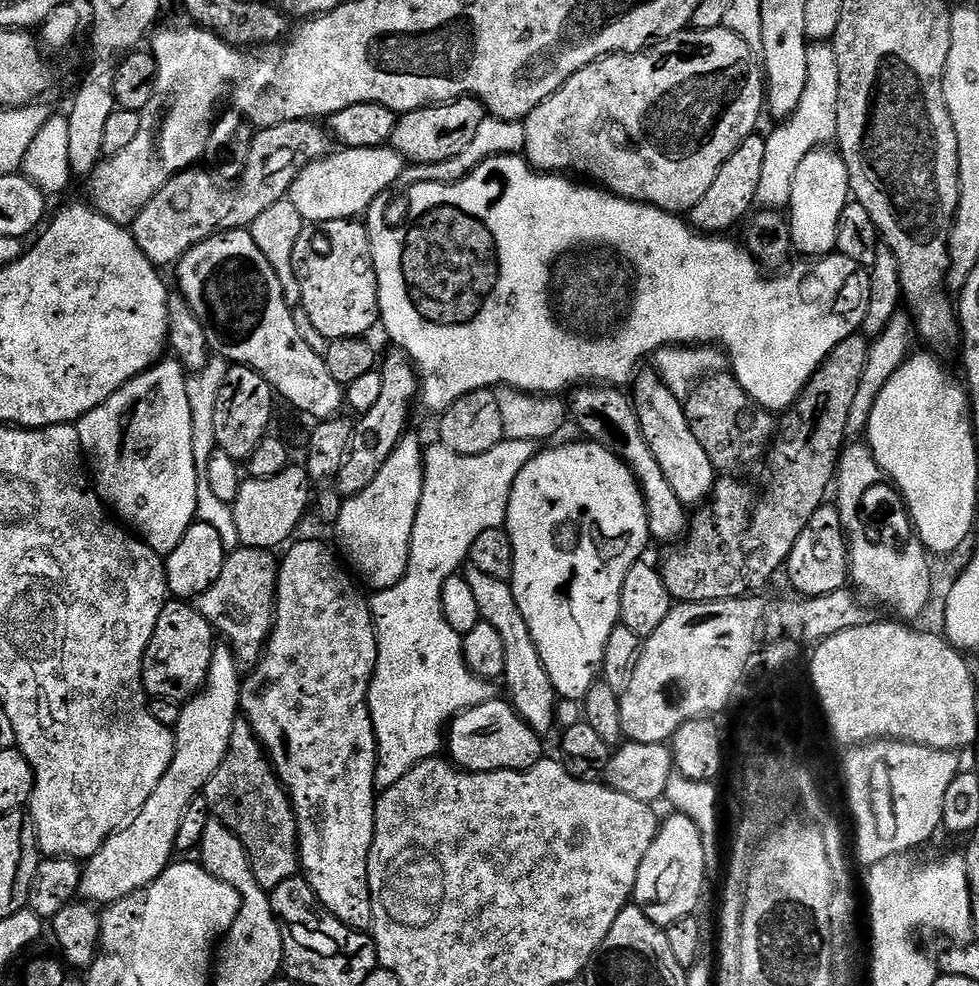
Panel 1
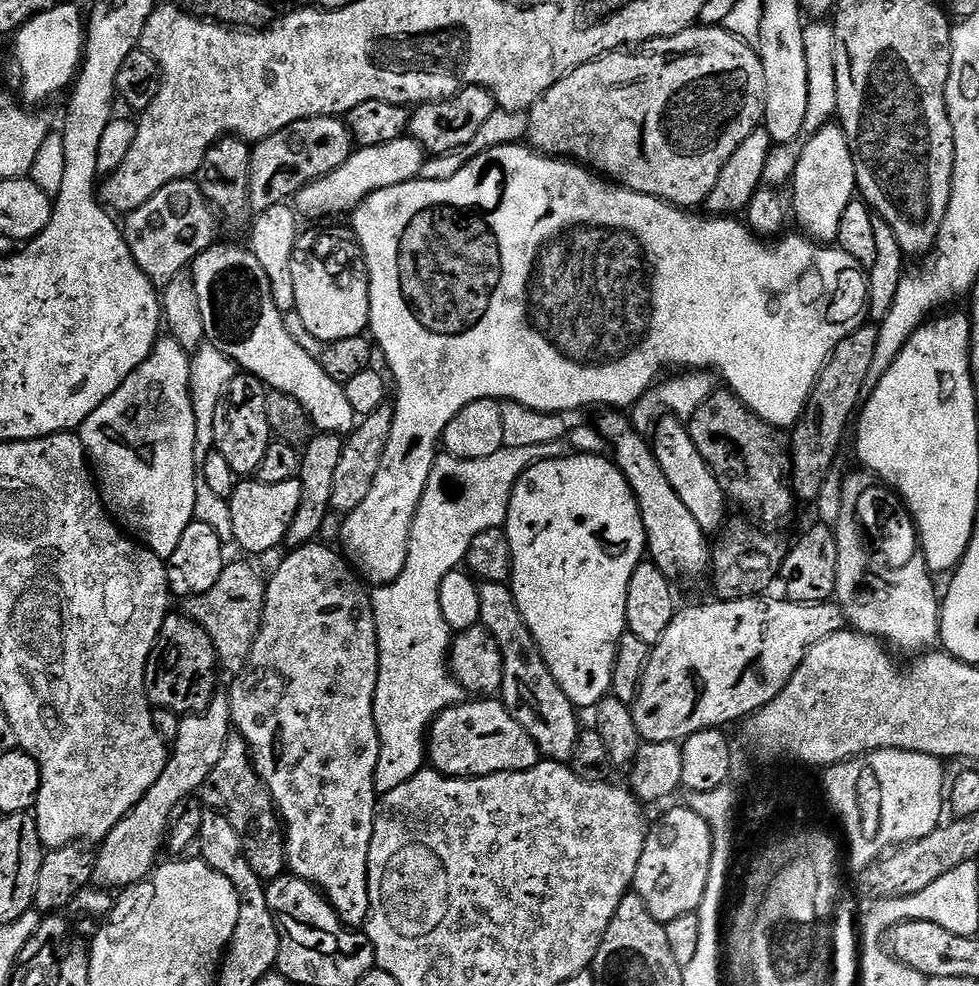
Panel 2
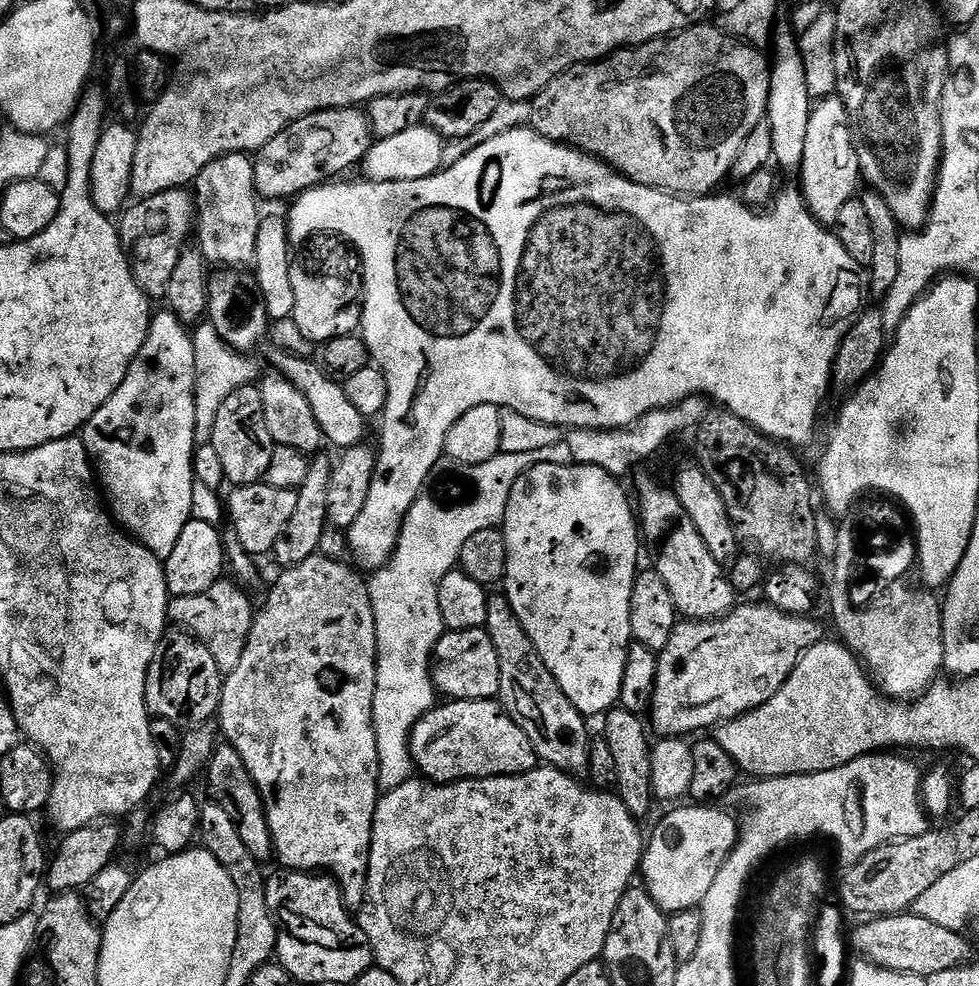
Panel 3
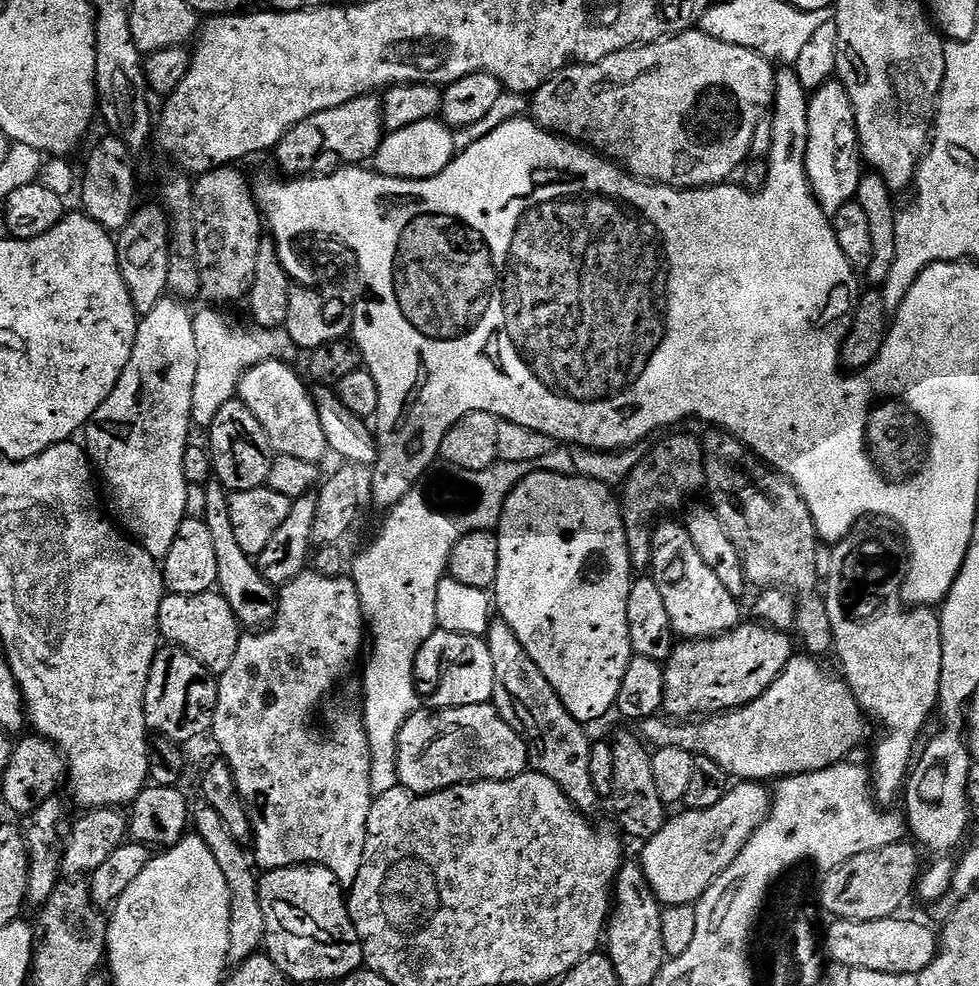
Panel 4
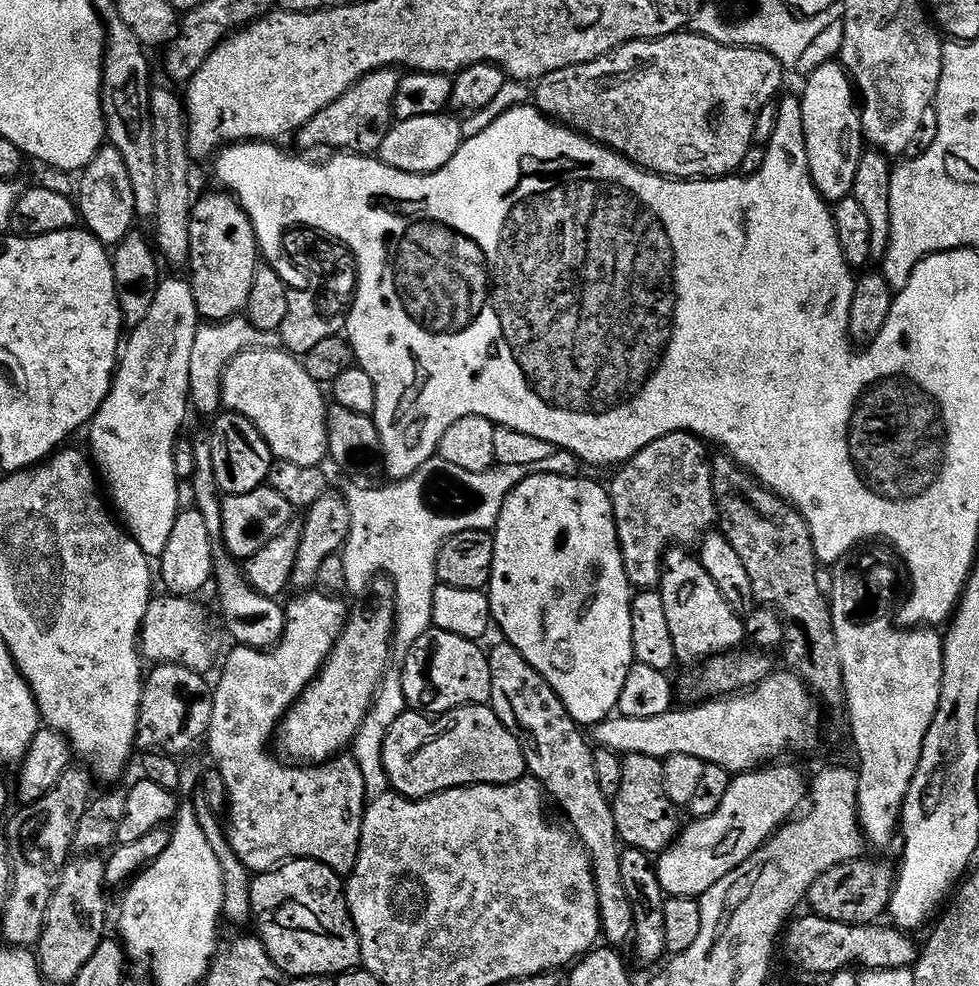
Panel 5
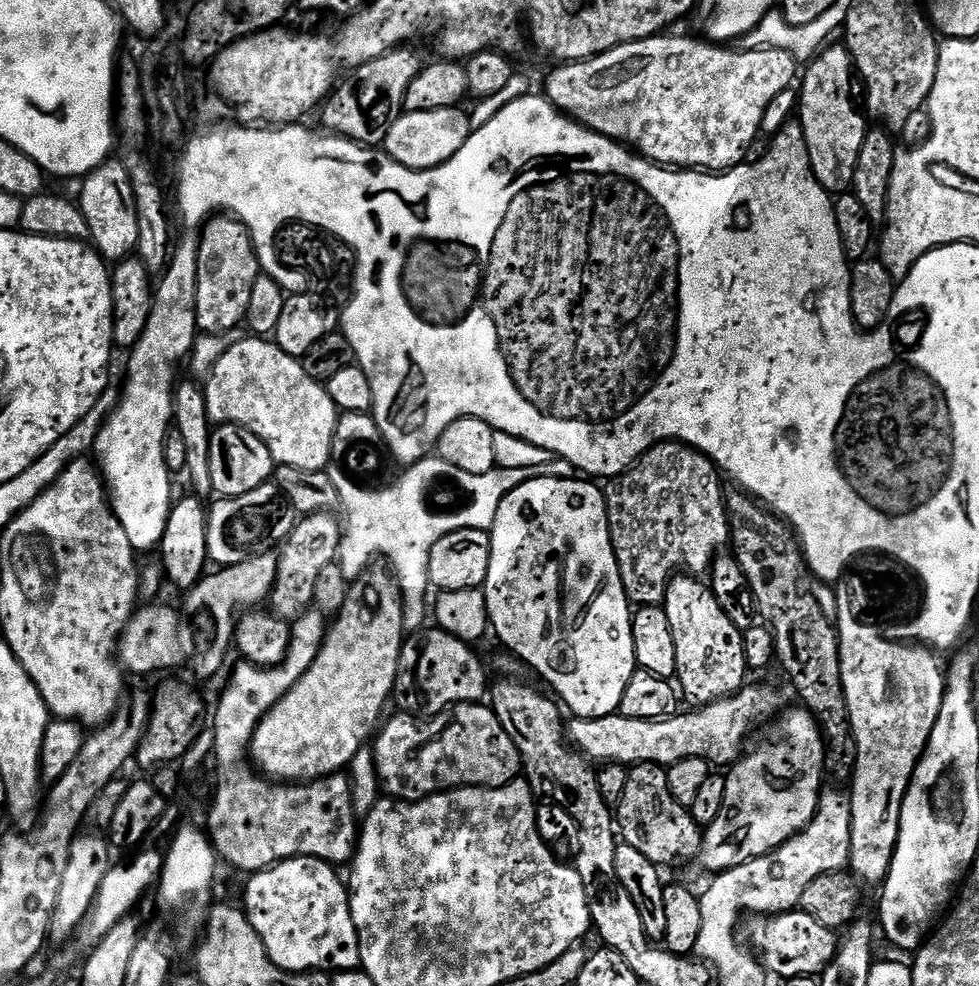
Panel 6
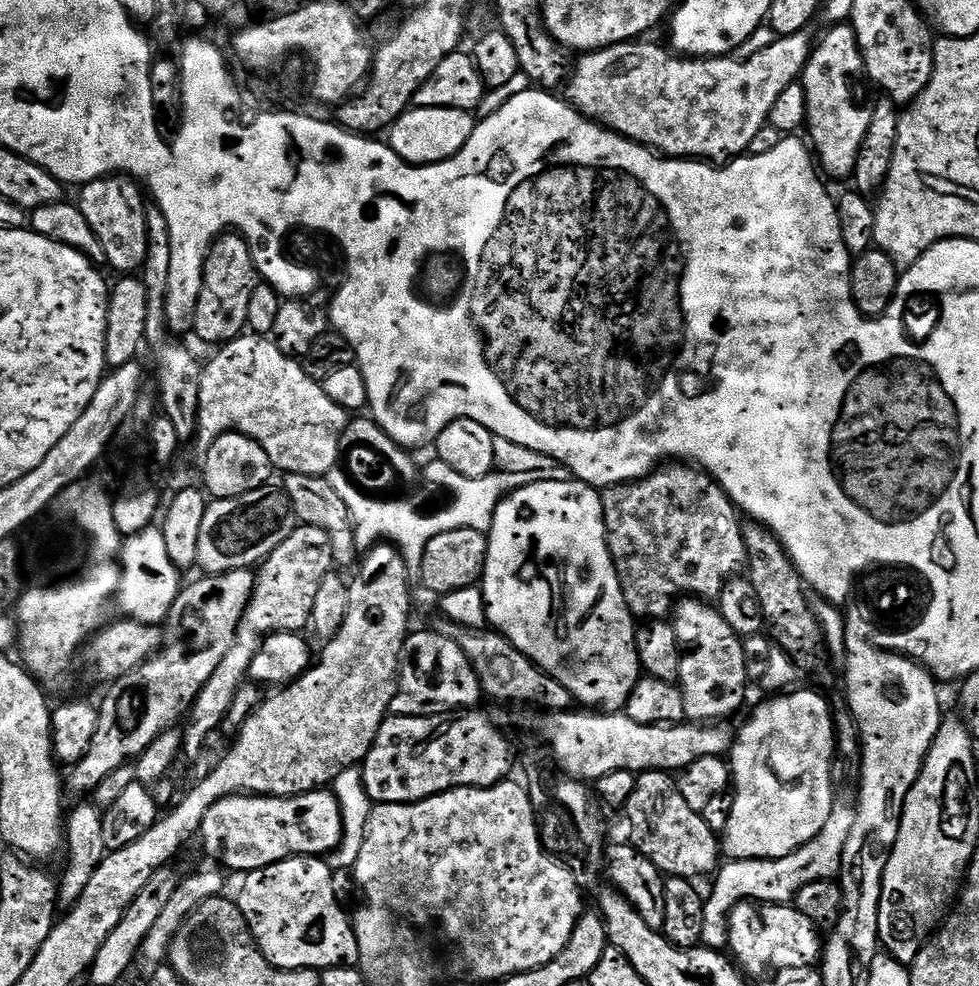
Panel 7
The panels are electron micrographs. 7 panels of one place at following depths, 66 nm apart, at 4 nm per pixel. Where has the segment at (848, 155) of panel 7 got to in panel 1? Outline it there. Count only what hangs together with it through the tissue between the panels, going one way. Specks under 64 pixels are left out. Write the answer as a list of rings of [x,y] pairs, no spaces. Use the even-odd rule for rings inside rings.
[[[822,147],[806,154],[806,158],[794,173],[794,186],[790,190],[787,207],[790,213],[793,249],[797,253],[801,252],[799,255],[804,258],[833,255],[838,238],[838,218],[842,218],[842,210],[849,202],[848,171],[839,151]]]

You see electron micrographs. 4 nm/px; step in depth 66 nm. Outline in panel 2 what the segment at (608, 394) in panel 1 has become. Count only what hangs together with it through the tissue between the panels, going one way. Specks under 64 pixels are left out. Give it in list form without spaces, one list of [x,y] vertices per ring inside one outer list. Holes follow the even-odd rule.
[[[604,410],[599,416],[600,421],[595,421],[594,427],[610,449],[611,459],[626,478],[638,502],[646,552],[651,563],[656,564],[658,570],[662,570],[662,574],[666,574],[666,578],[673,582],[688,580],[703,572],[705,575],[710,568],[709,537],[702,526],[698,526],[690,510],[682,506],[682,498],[674,494],[674,486],[670,486],[666,474],[662,474],[662,466],[658,466],[658,458],[652,452],[651,443],[633,428],[631,419],[623,411]]]

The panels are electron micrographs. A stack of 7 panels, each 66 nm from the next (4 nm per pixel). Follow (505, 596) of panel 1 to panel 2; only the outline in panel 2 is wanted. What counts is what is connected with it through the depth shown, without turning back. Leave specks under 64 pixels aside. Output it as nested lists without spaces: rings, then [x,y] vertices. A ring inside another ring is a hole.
[[[485,584],[478,587],[480,624],[497,643],[502,656],[502,684],[498,696],[518,726],[534,738],[541,757],[557,762],[571,761],[582,725],[576,721],[578,709],[566,698],[562,686],[550,674],[526,622],[516,605],[508,584]]]

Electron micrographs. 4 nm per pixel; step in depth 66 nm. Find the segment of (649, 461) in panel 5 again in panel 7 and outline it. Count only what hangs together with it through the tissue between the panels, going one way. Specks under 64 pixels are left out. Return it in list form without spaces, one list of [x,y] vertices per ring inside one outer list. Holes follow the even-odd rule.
[[[688,462],[665,463],[640,480],[612,484],[603,489],[600,501],[608,549],[626,598],[626,606],[637,621],[665,619],[681,598],[715,601],[729,580],[745,571],[748,554],[741,513],[725,494],[724,487],[699,466]]]

